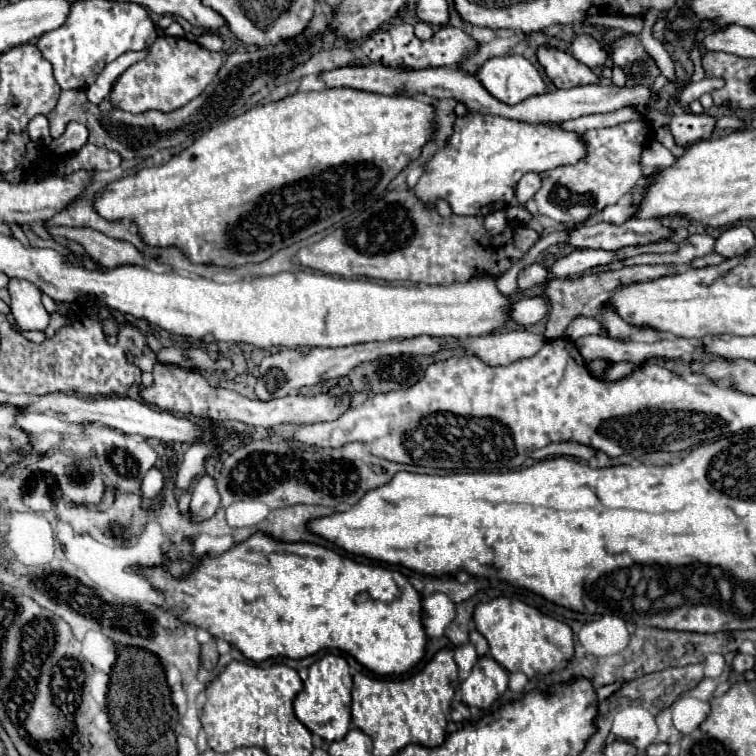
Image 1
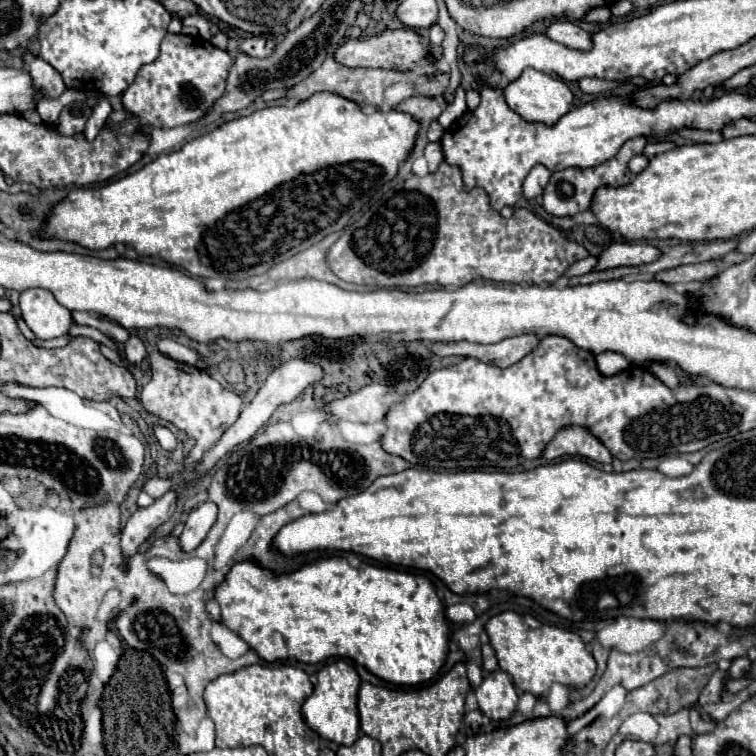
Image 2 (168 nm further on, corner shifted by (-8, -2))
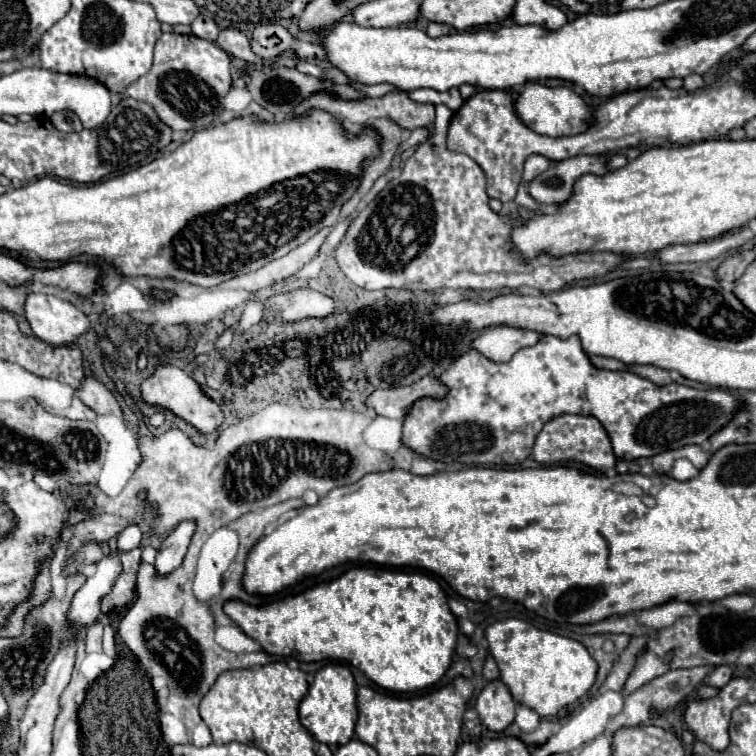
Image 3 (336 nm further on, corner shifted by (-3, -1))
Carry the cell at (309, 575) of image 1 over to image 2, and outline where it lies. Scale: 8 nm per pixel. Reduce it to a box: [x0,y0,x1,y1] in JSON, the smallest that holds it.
[215,557,449,687]

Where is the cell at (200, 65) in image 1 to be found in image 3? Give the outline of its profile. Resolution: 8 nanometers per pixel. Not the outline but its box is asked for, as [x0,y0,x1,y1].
[124,34,232,130]

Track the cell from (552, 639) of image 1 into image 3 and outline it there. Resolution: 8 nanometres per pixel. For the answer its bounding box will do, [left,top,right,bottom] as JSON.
[486,618,598,716]

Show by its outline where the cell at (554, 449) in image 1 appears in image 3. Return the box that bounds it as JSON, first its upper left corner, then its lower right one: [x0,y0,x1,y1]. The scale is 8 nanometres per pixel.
[532,414,616,472]

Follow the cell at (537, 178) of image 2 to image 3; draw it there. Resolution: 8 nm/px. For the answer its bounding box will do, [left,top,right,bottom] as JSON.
[522,154,548,184]

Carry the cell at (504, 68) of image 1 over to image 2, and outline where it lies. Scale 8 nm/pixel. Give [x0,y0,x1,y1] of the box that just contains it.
[503,67,573,125]

